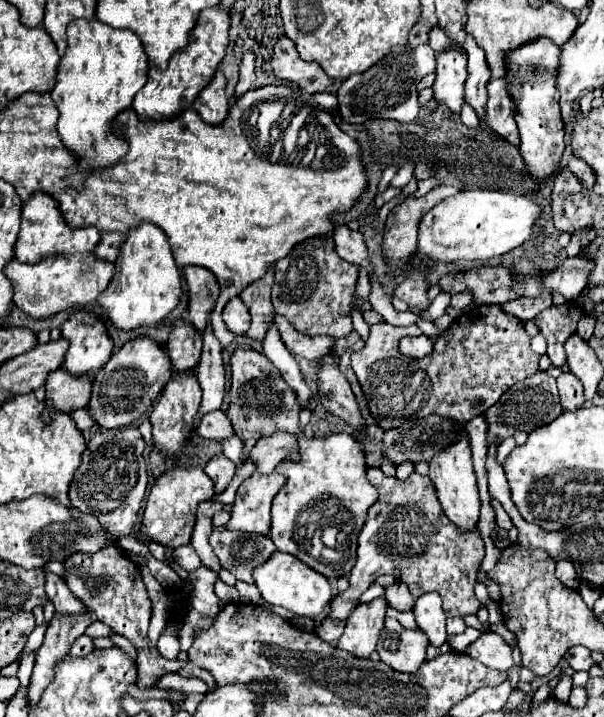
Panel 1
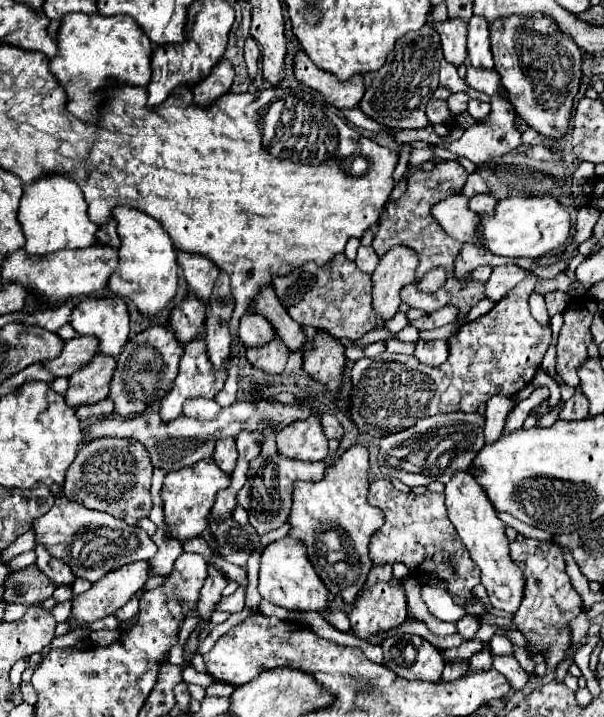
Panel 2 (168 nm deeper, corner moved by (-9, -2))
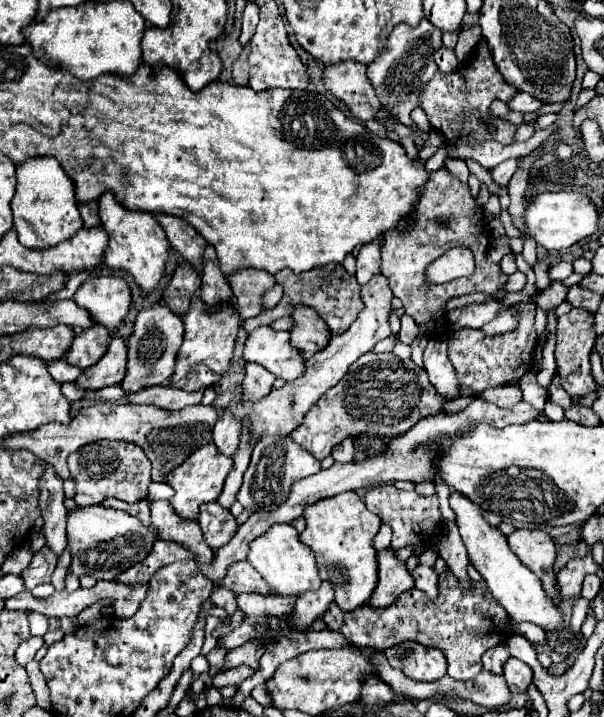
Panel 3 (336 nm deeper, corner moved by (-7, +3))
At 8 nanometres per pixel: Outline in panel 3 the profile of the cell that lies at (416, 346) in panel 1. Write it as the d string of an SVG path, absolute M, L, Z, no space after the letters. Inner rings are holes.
M428 339L424 349L424 369L428 371L430 383L446 395L446 399L458 397L458 379L452 363L446 357L446 341L444 339Z

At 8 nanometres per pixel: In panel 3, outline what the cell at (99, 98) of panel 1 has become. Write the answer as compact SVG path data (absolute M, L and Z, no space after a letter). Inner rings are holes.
M84 1L78 7L50 11L42 21L28 25L24 35L42 63L74 65L67 66L67 69L79 79L88 81L102 73L120 73L124 77L134 75L142 63L140 41L144 31L146 21L130 1Z

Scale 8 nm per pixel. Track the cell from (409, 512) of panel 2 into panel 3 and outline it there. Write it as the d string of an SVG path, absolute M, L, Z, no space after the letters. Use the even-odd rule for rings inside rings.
M386 483L368 489L364 503L372 513L376 513L382 519L382 523L392 527L392 549L400 549L400 547L416 549L418 545L432 547L436 545L434 537L440 537L444 531L444 519L436 495L422 497L416 491L400 491L392 483Z

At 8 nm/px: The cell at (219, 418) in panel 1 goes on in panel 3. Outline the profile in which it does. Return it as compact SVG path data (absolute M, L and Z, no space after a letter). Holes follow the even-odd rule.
M160 385L160 387L146 387L144 391L136 395L128 395L126 399L130 403L154 405L154 407L168 409L168 411L180 411L188 405L200 405L202 397L204 397L204 391L182 391L178 387Z

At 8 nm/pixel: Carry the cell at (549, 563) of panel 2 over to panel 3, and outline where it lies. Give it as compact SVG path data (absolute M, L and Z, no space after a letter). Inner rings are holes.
M516 529L512 535L508 535L508 545L514 555L520 557L520 561L542 581L546 595L552 601L558 601L560 587L554 571L556 545L550 535L540 529Z

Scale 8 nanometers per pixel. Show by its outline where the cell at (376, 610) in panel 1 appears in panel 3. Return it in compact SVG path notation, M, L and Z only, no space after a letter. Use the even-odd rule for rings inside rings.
M382 551L378 555L378 585L372 597L366 601L368 607L384 609L390 607L404 591L414 587L414 577L408 573L406 565L396 559L394 551Z

